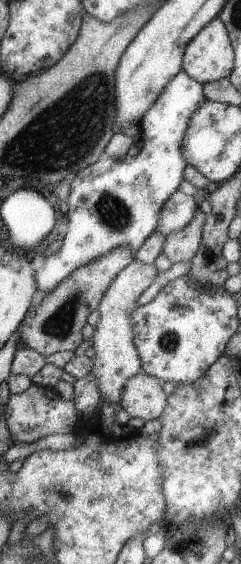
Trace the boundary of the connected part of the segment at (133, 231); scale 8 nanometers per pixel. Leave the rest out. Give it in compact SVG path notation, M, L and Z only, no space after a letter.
M183 70L179 71L171 81L165 85L165 89L159 93L159 97L153 101L153 105L145 111L139 124L143 128L143 134L138 144L138 152L135 157L123 156L119 160L102 156L95 163L81 169L74 175L70 182L69 192L65 201L65 217L67 217L67 232L63 236L59 249L45 258L45 263L39 271L35 271L35 287L39 293L51 291L71 271L81 267L99 255L129 245L129 249L135 253L147 236L154 231L157 225L157 215L165 200L171 195L179 183L183 181L182 171L186 163L181 157L181 139L187 129L187 123L191 115L199 109L199 105L206 97L202 92L202 84L193 81L185 75Z

